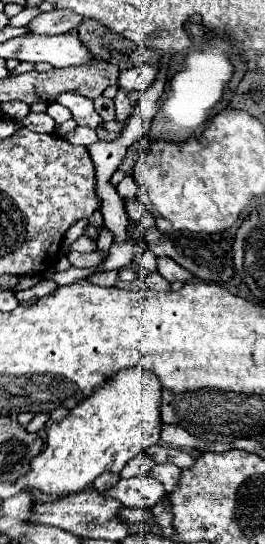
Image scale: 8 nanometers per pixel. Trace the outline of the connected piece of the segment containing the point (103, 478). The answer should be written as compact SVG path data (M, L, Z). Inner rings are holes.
M105 472L105 474L101 474L101 476L95 480L95 488L97 488L99 492L105 492L105 490L109 490L111 486L115 486L117 480L119 480L119 474L109 474L109 472Z

